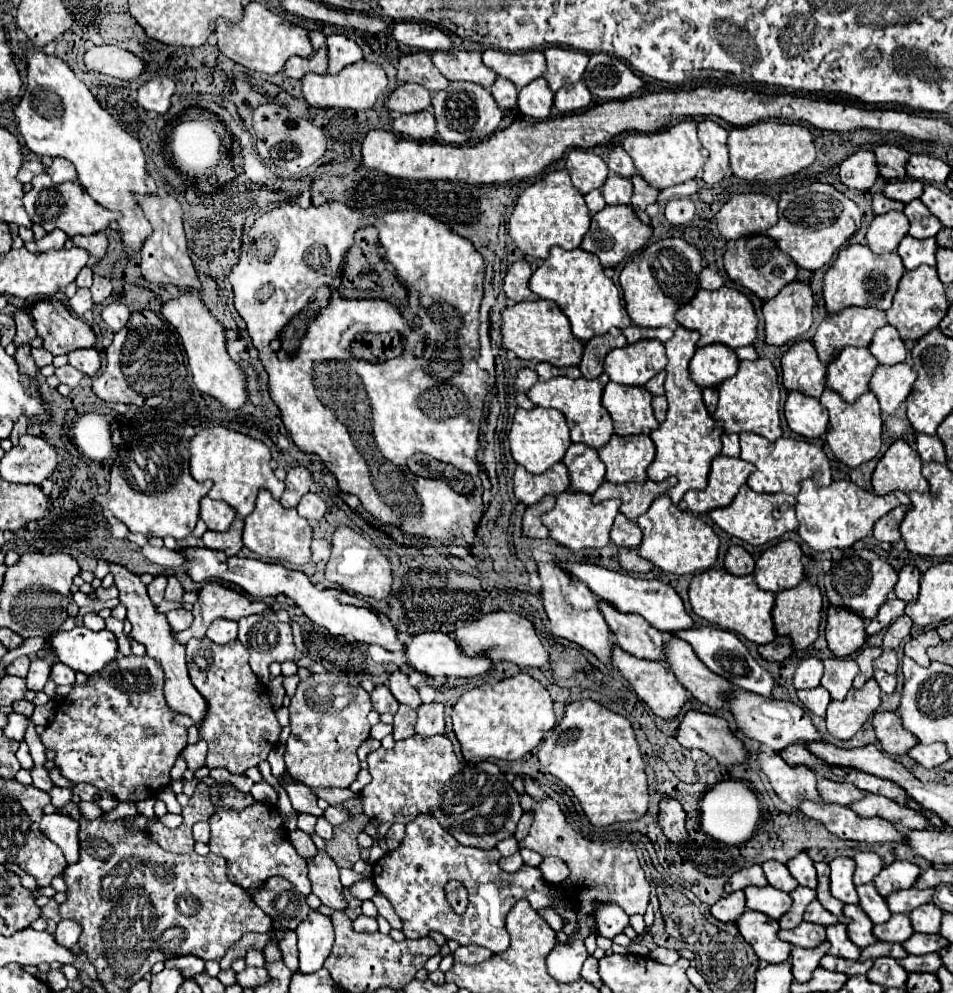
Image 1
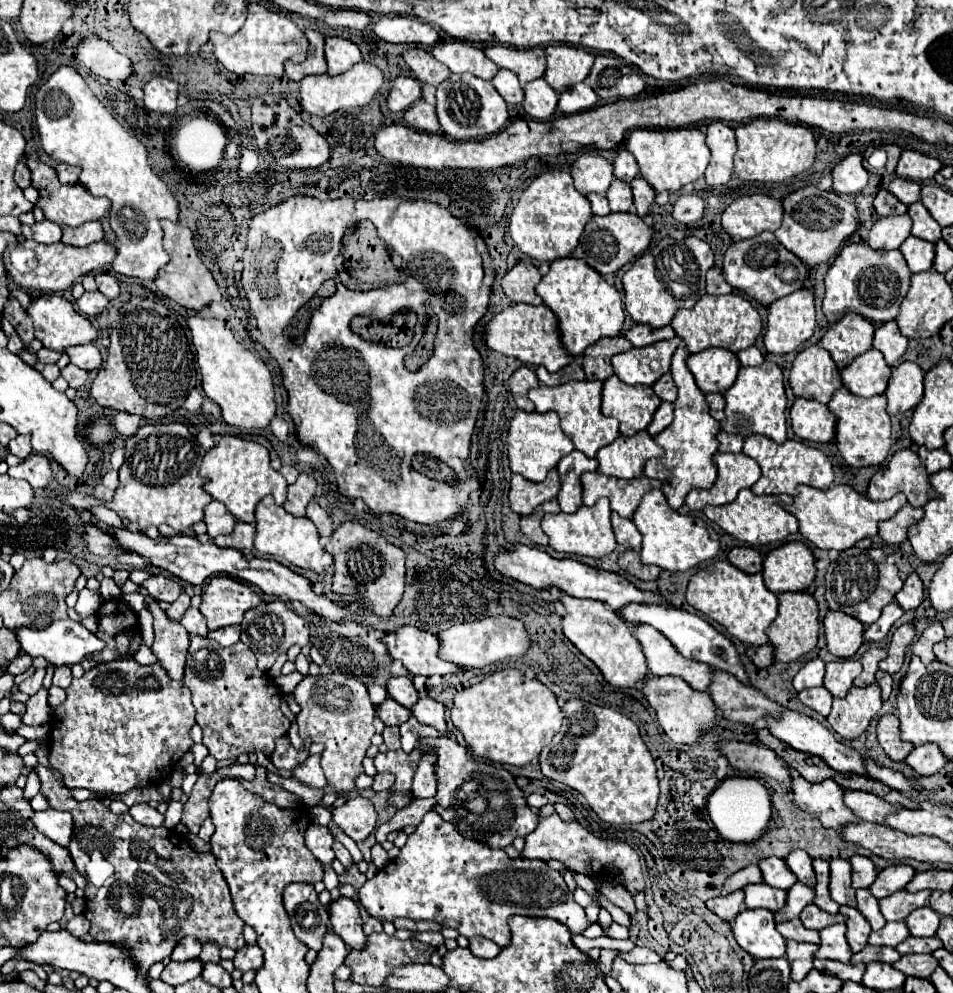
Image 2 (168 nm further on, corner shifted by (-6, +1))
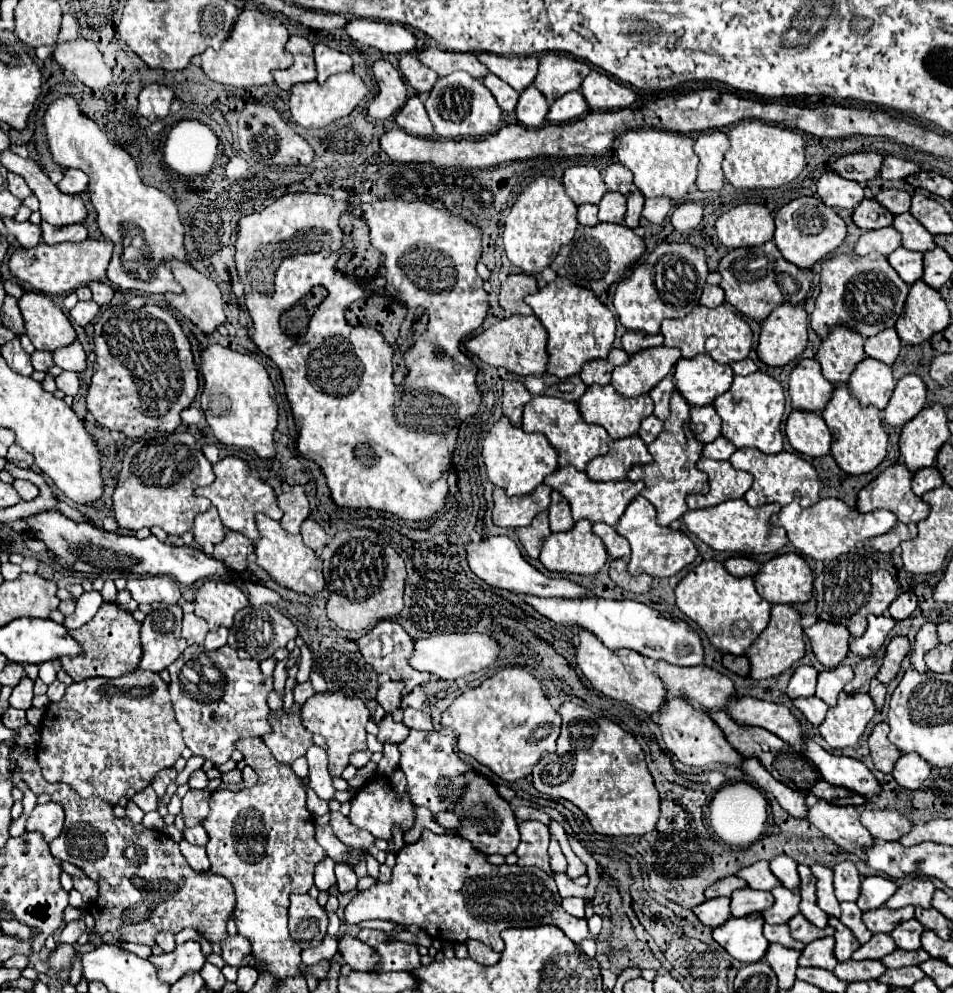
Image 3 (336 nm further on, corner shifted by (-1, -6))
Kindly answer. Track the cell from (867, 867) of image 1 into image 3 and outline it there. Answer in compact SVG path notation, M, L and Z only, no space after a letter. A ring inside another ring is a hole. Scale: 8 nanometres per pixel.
M843 861L833 867L835 895L839 901L857 901L861 891L861 875L853 861Z

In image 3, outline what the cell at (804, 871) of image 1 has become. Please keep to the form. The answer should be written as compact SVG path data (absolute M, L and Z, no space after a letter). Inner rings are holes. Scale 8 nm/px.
M775 857L771 861L771 871L775 873L775 877L779 877L781 885L799 893L799 885L801 885L801 879L799 879L799 873L797 873L797 861L789 859L789 857Z

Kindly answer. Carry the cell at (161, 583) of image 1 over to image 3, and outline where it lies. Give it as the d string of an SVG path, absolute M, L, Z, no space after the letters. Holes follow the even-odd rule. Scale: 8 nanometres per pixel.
M145 577L145 579L129 579L127 589L131 591L133 599L141 603L165 603L175 605L181 597L179 585L171 577Z

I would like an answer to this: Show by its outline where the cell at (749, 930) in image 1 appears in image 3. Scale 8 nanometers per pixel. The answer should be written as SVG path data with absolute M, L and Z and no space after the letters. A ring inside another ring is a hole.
M761 913L741 919L731 917L727 923L713 929L713 939L743 965L757 963L769 949L769 941L763 935L763 923Z

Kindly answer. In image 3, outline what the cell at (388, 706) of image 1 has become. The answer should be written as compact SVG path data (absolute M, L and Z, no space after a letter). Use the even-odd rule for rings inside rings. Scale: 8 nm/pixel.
M385 715L377 723L377 727L379 727L377 741L381 741L381 743L401 743L409 735L409 729L403 723L395 721L391 715Z

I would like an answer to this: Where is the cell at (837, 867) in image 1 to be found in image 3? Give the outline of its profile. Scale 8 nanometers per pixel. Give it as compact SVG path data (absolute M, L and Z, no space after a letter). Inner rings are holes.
M811 865L811 871L817 877L817 903L819 903L819 907L827 915L839 917L841 907L835 897L835 889L833 889L833 871L823 865Z

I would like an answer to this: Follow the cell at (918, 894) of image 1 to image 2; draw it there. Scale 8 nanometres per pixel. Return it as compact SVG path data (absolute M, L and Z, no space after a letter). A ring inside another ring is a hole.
M904 890L894 892L892 896L880 900L880 912L884 914L886 922L902 922L912 910L926 906L930 894L932 892L916 892L916 894Z

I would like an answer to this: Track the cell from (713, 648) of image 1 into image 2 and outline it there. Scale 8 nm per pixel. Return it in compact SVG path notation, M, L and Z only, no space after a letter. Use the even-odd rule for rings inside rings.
M626 604L624 608L620 608L618 612L622 616L624 622L628 624L648 624L652 628L656 628L660 634L664 634L672 644L674 648L684 656L684 658L690 658L690 660L696 660L696 662L704 662L704 664L710 664L712 668L718 668L718 670L724 670L732 676L736 676L740 682L748 682L746 678L746 672L740 664L740 658L738 658L738 652L736 648L732 646L732 642L722 636L720 632L716 632L704 618L692 614L692 612L686 612L686 610L680 610L680 608L674 608L674 606L652 606L652 604Z

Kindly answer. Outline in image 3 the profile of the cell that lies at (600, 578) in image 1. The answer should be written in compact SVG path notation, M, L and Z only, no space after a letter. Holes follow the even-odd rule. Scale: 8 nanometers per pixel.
M489 537L483 539L479 543L467 543L467 561L471 571L475 571L477 577L481 577L485 583L493 585L493 587L501 587L513 593L521 593L521 595L535 595L535 597L561 597L561 599L585 599L585 597L593 597L593 593L581 585L577 585L571 579L565 577L549 577L545 573L541 573L539 569L535 569L533 565L529 565L519 547L515 545L513 539L509 537Z

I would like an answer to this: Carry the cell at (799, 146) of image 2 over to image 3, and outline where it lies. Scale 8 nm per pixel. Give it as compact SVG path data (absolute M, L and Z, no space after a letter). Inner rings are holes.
M743 121L731 127L727 135L731 147L723 161L723 175L737 189L783 187L805 169L805 141L797 131L767 125L763 121Z

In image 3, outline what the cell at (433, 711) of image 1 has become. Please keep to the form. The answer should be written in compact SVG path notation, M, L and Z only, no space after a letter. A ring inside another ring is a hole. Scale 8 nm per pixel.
M405 707L403 711L403 723L409 729L433 731L431 715L429 715L429 713L425 713L425 711L419 711L419 709Z

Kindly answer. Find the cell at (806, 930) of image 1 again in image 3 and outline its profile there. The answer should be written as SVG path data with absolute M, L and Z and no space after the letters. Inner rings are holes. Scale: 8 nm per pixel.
M765 925L763 931L765 931L765 937L771 943L779 943L783 947L797 949L797 951L803 951L805 949L805 943L801 943L801 941L797 941L797 939L791 937L791 931L789 931L787 925Z

